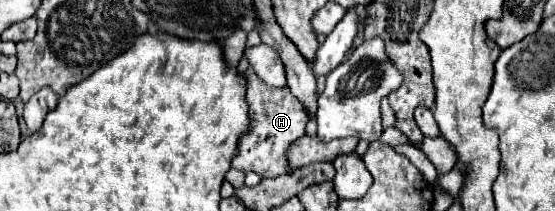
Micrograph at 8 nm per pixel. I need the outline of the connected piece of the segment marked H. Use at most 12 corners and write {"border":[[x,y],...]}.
{"border":[[247,77],[249,129],[231,167],[289,173],[307,111],[289,87]]}

